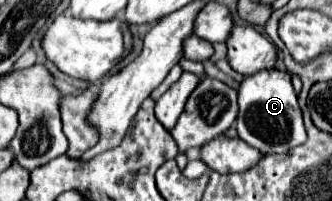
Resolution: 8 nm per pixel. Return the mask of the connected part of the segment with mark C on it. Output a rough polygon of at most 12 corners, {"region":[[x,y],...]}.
{"region":[[287,71],[241,81],[237,131],[261,155],[307,139]]}

